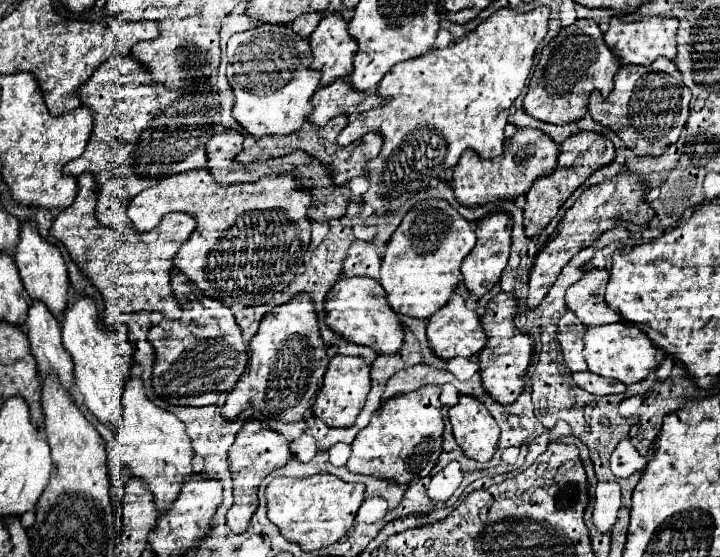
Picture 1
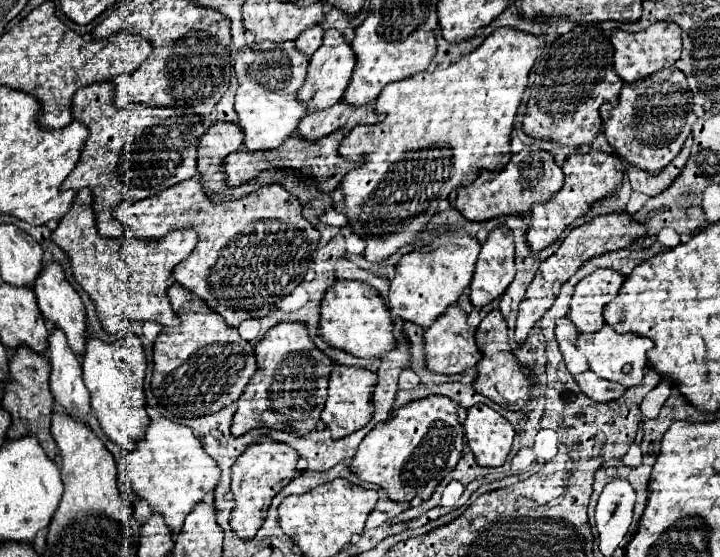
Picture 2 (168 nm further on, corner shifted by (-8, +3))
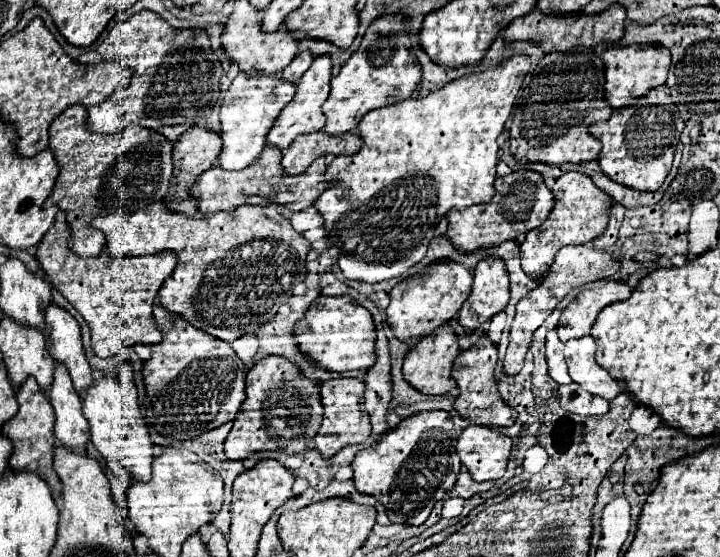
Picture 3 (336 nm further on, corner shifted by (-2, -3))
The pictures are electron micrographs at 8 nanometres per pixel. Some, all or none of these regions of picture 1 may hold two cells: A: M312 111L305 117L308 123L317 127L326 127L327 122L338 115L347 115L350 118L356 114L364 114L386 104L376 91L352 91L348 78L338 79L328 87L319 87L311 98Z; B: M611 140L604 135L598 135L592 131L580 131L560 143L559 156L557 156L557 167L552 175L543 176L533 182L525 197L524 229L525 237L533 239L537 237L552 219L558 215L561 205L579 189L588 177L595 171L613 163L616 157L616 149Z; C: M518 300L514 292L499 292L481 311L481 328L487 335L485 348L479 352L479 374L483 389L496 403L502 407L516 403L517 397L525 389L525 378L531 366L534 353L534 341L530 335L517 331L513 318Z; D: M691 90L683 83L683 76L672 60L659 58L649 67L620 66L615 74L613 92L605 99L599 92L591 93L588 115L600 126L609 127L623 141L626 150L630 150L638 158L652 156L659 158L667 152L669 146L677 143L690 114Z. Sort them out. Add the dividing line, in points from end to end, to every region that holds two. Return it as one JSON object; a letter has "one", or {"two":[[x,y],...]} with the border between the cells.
{"A":"one","B":"one","C":"one","D":"one"}

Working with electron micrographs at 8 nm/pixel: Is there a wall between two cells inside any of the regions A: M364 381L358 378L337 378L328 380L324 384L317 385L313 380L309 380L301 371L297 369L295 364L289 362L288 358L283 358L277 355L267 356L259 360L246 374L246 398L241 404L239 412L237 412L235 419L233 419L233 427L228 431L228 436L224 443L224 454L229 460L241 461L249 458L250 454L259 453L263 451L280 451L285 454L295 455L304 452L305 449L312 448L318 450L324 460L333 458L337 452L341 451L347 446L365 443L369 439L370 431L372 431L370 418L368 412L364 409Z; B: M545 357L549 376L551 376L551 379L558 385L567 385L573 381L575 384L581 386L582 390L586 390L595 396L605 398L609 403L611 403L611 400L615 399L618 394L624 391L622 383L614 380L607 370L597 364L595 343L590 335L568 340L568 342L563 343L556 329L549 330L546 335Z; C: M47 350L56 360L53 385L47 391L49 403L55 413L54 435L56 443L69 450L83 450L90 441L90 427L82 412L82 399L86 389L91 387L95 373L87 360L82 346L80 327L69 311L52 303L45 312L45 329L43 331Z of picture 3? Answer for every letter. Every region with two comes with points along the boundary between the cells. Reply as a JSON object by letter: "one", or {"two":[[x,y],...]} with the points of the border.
{"A":{"two":[[320,385],[318,395],[323,408],[322,420],[309,442],[310,447]]},"B":{"two":[[564,343],[565,365],[568,375],[572,380]]},"C":{"two":[[56,363],[59,362],[66,369],[75,391],[82,398]]}}

